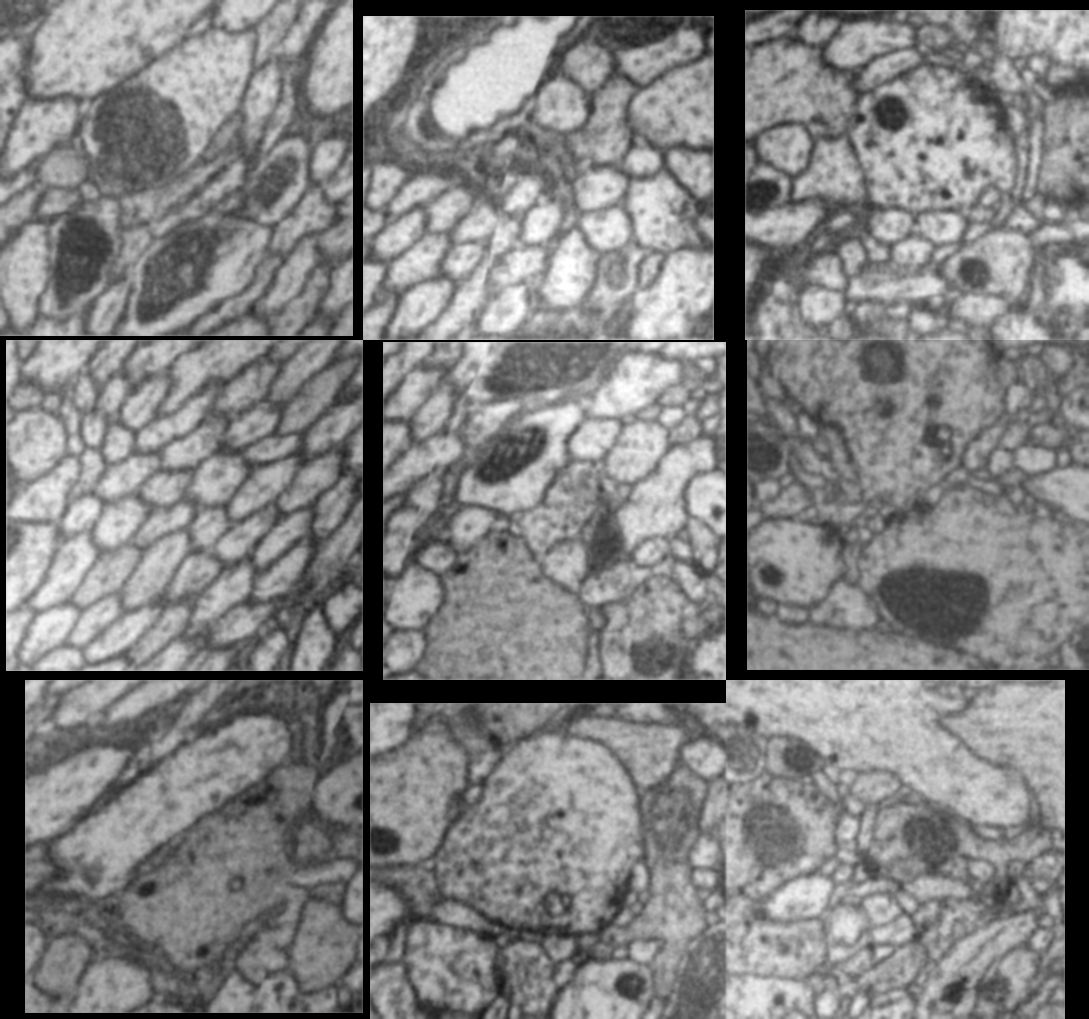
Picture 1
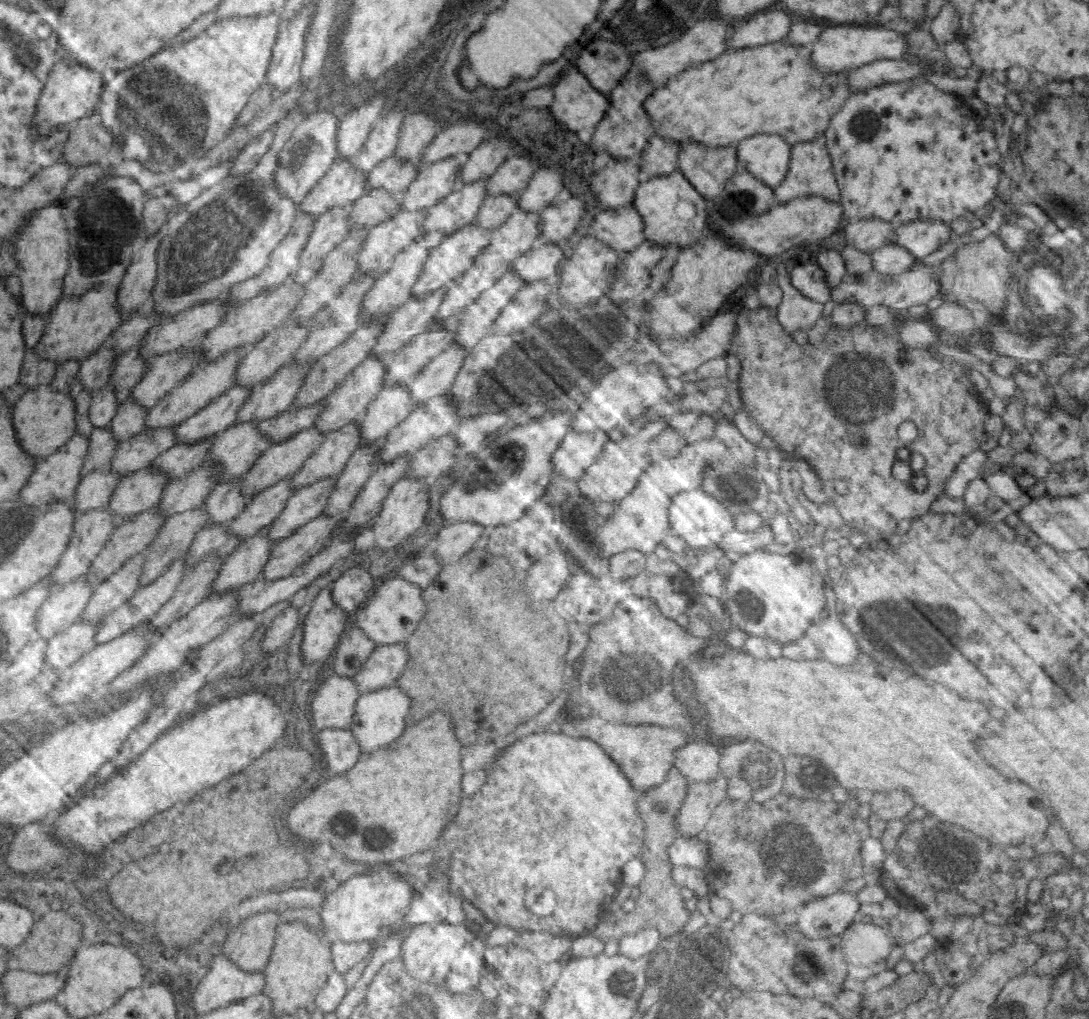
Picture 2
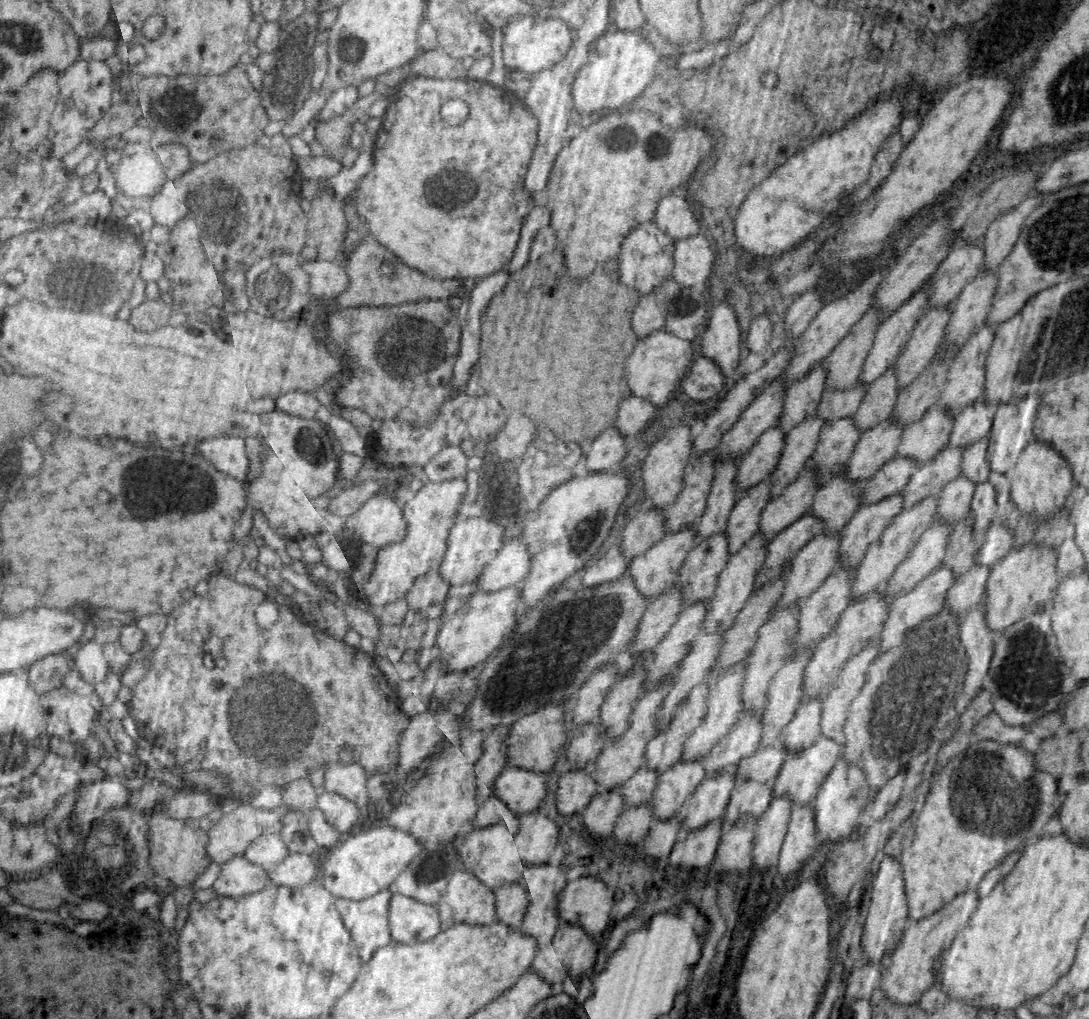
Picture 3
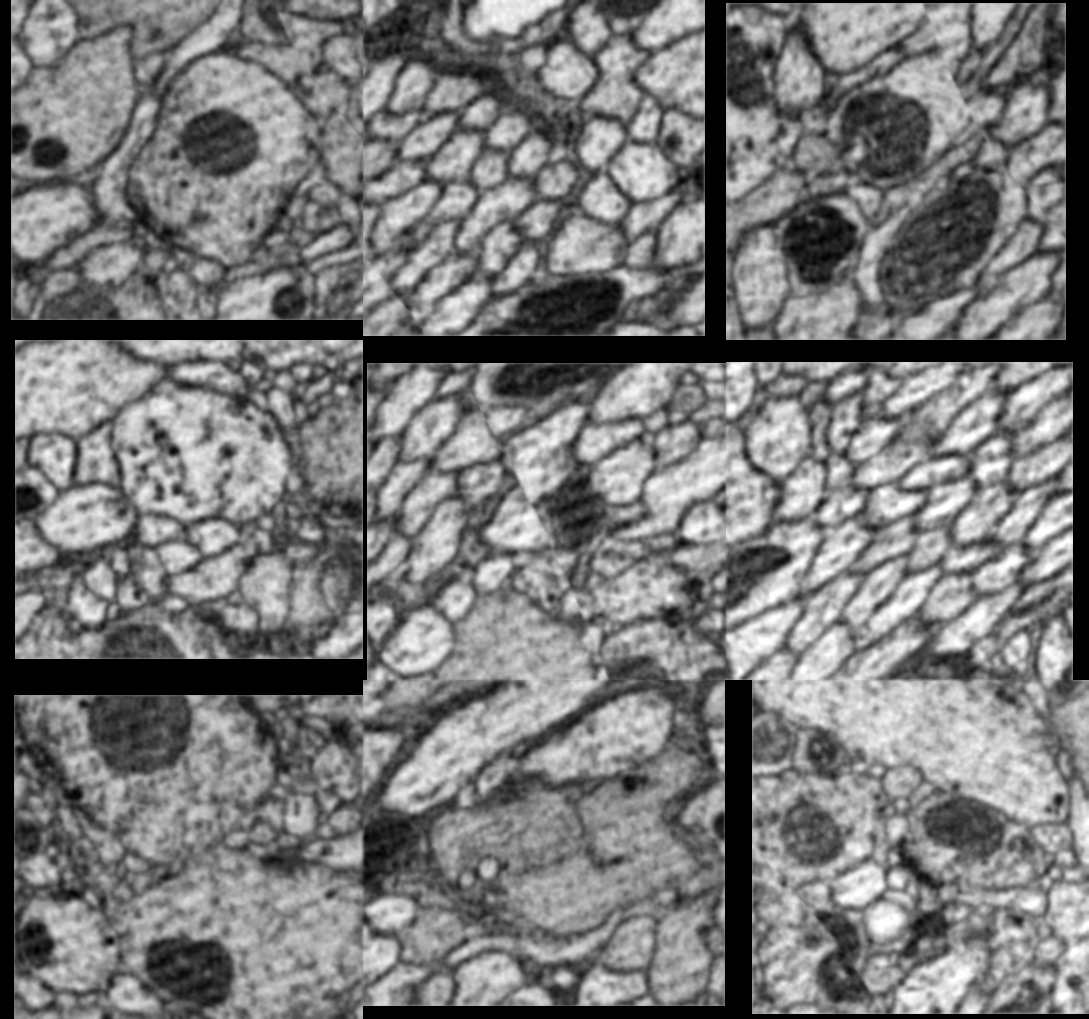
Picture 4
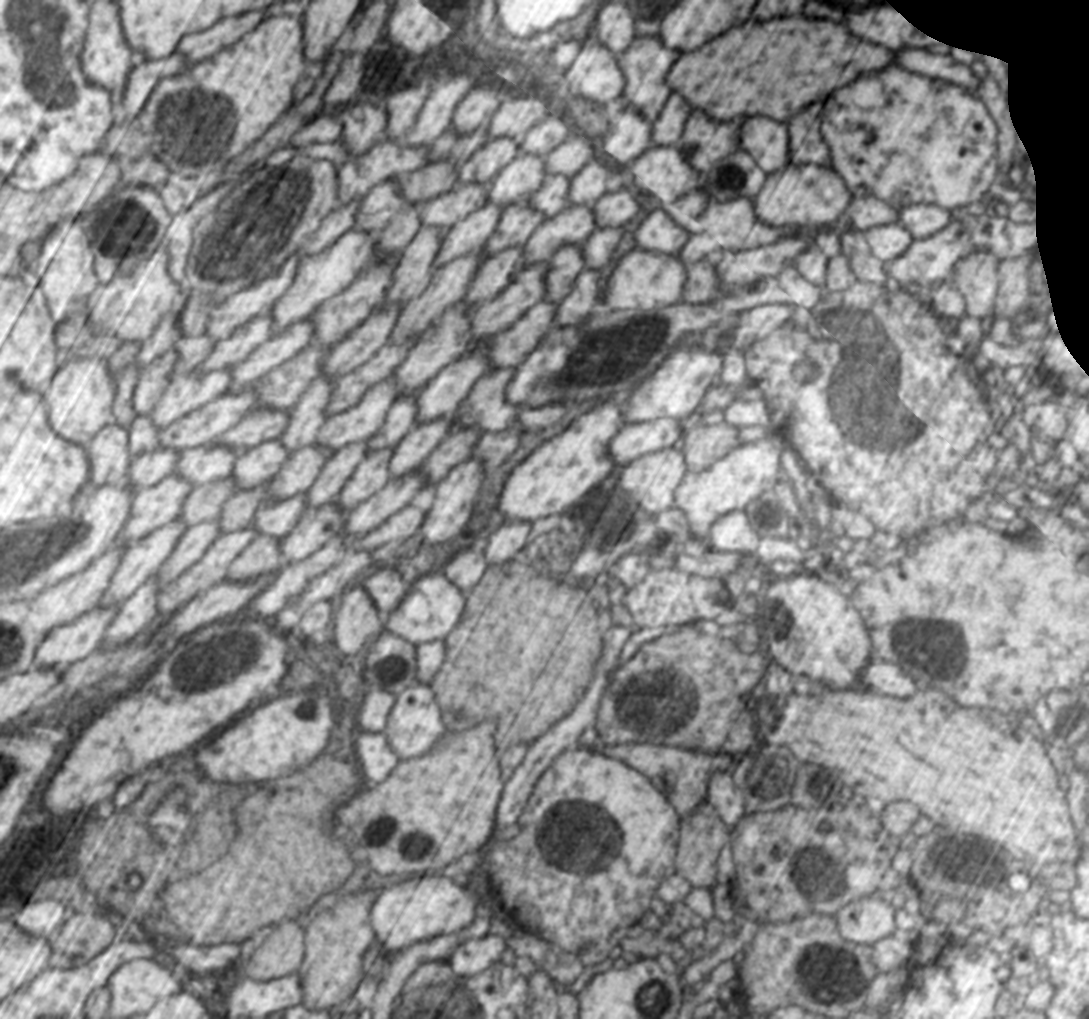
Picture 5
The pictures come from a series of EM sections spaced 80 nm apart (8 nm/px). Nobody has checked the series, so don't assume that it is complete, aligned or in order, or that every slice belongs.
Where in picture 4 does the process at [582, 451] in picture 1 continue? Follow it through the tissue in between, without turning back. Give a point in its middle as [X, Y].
[598, 441]

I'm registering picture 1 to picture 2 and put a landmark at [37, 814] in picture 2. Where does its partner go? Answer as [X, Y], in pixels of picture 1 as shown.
[55, 829]

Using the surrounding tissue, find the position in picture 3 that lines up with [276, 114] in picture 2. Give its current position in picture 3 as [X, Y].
[887, 819]

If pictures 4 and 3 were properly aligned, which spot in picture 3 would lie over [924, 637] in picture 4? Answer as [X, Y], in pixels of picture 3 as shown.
[849, 332]

